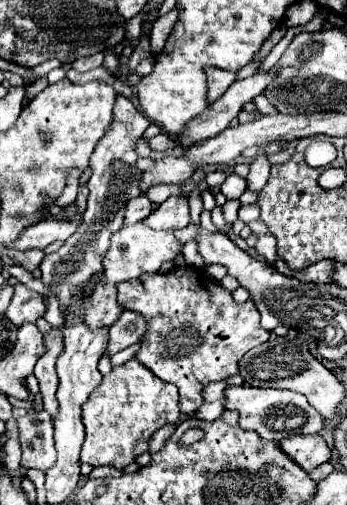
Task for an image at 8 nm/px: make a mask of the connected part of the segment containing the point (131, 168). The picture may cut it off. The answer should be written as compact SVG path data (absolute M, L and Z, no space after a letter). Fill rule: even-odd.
M118 93L116 97L116 105L114 105L114 113L112 113L112 123L106 129L106 135L100 139L100 143L96 145L92 159L90 159L90 167L92 167L92 177L88 181L88 207L84 211L84 219L94 219L94 225L80 225L78 231L64 241L64 245L52 253L46 255L44 261L40 263L40 271L42 271L42 283L48 285L52 289L52 293L66 305L70 307L72 303L72 293L70 287L72 285L84 285L94 273L102 271L102 259L104 253L110 247L110 237L122 227L124 221L124 205L138 197L138 181L142 171L136 167L136 143L142 137L142 133L148 129L150 121L134 107L134 103L124 97L122 93Z

